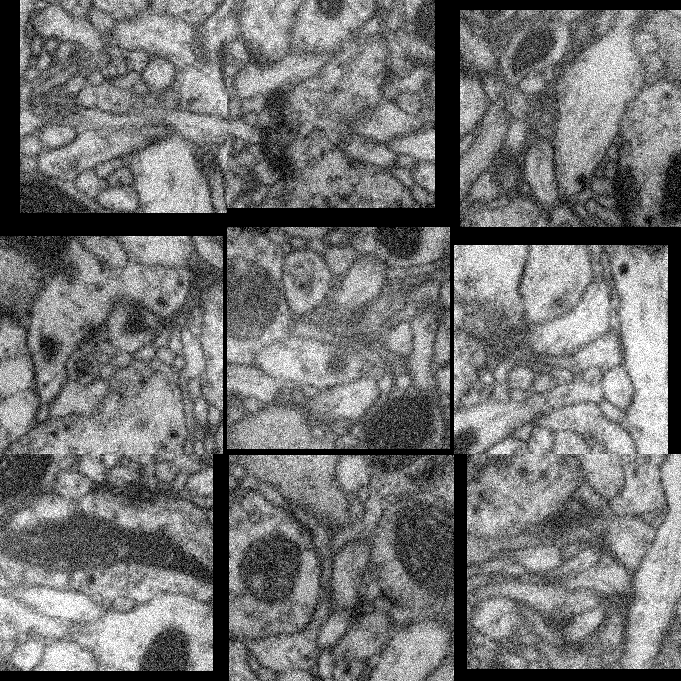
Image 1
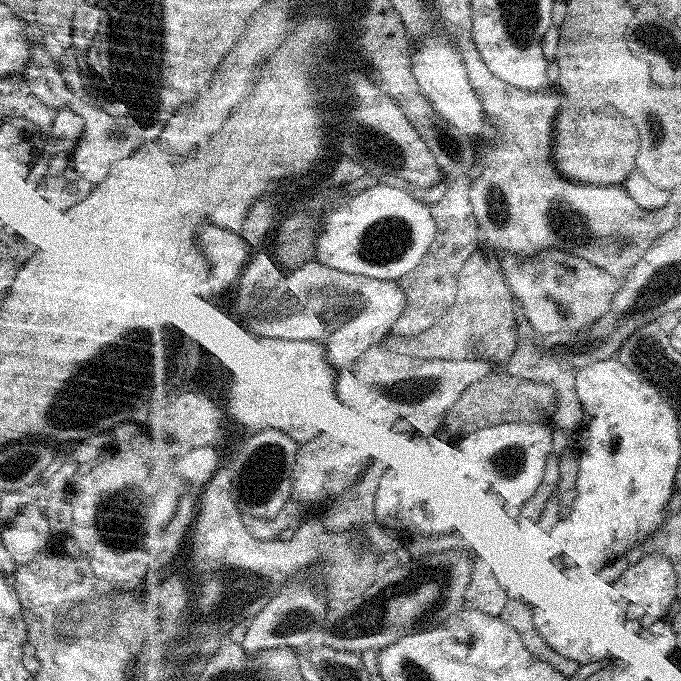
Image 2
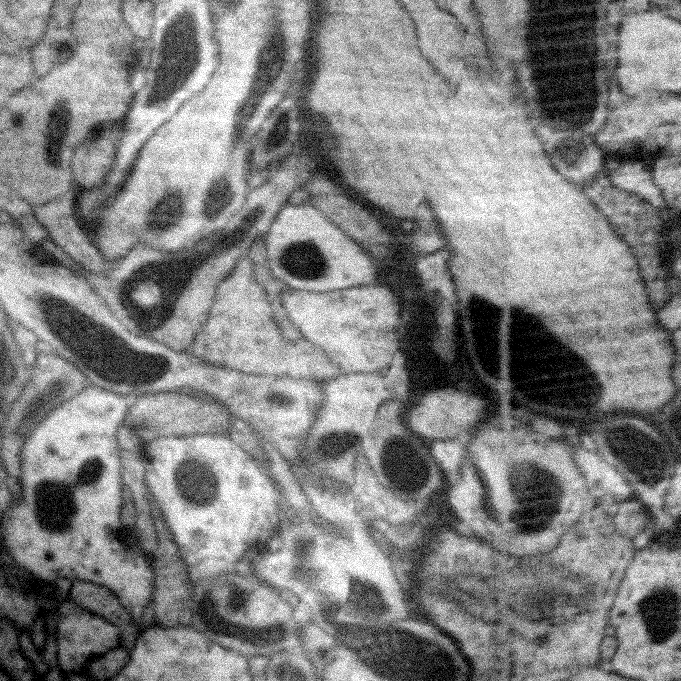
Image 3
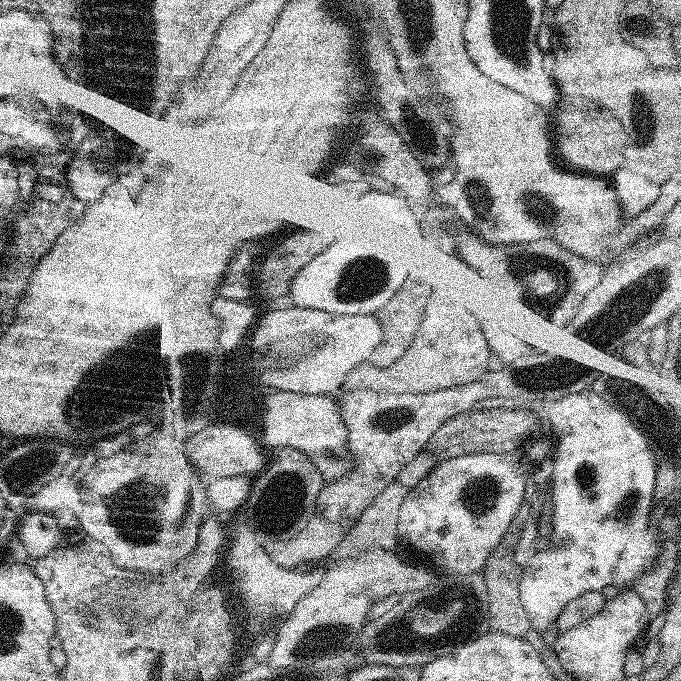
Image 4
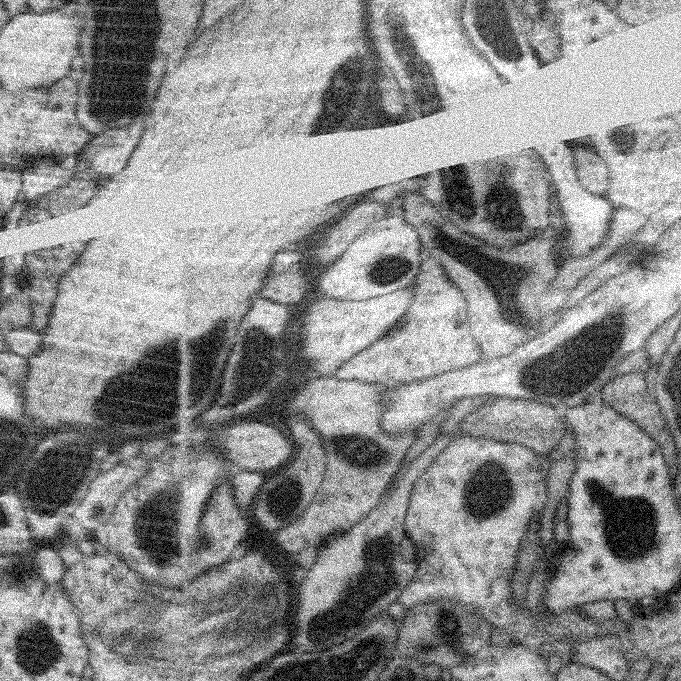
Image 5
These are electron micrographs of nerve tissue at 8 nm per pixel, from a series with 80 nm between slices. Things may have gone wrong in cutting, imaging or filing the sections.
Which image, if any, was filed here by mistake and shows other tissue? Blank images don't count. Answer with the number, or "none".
1

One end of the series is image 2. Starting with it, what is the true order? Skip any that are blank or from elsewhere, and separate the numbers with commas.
2, 4, 3, 5

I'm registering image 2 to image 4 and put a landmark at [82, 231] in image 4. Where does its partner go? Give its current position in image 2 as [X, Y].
[91, 204]

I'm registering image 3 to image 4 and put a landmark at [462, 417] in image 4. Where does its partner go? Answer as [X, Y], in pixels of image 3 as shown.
[211, 399]

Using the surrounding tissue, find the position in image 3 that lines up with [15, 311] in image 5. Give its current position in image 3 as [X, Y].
[671, 288]

